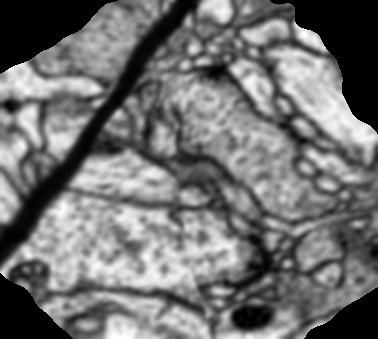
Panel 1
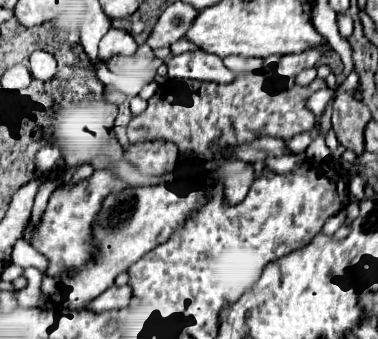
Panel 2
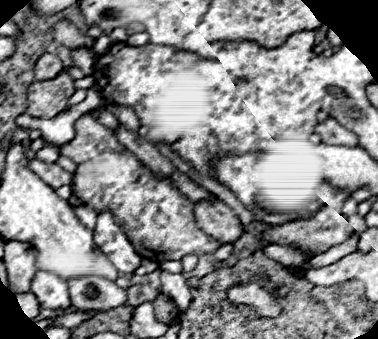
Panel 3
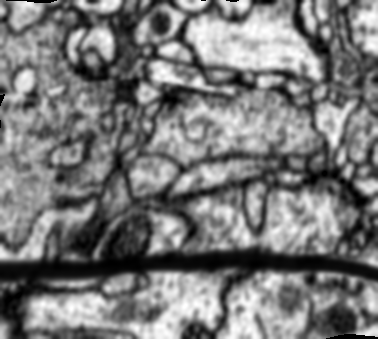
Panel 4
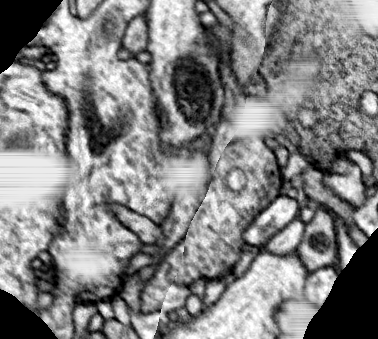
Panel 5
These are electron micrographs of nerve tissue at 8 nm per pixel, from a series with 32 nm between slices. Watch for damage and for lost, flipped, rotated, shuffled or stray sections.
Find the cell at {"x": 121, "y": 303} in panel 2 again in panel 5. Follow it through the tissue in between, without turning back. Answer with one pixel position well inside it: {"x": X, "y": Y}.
{"x": 134, "y": 39}

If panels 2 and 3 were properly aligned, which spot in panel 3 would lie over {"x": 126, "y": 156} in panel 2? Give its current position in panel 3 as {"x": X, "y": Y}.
{"x": 233, "y": 235}

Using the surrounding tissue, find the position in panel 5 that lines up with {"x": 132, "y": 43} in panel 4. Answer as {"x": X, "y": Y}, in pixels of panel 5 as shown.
{"x": 321, "y": 207}

